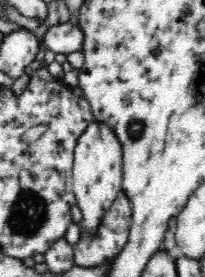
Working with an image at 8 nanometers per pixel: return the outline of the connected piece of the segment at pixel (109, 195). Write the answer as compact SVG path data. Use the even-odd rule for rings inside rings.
M94 118L77 139L73 157L73 192L82 213L81 231L87 229L87 233L96 233L101 218L122 190L123 145L112 126Z

